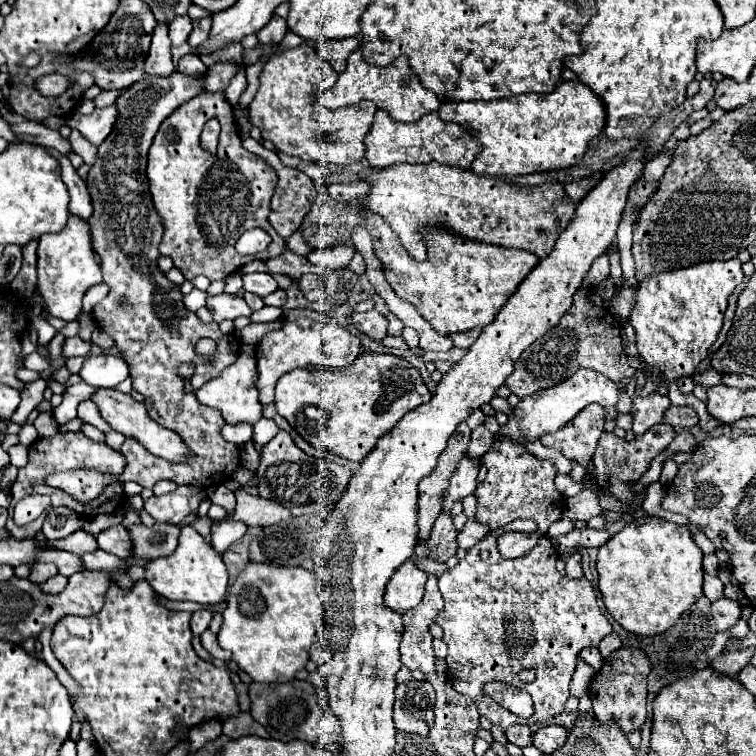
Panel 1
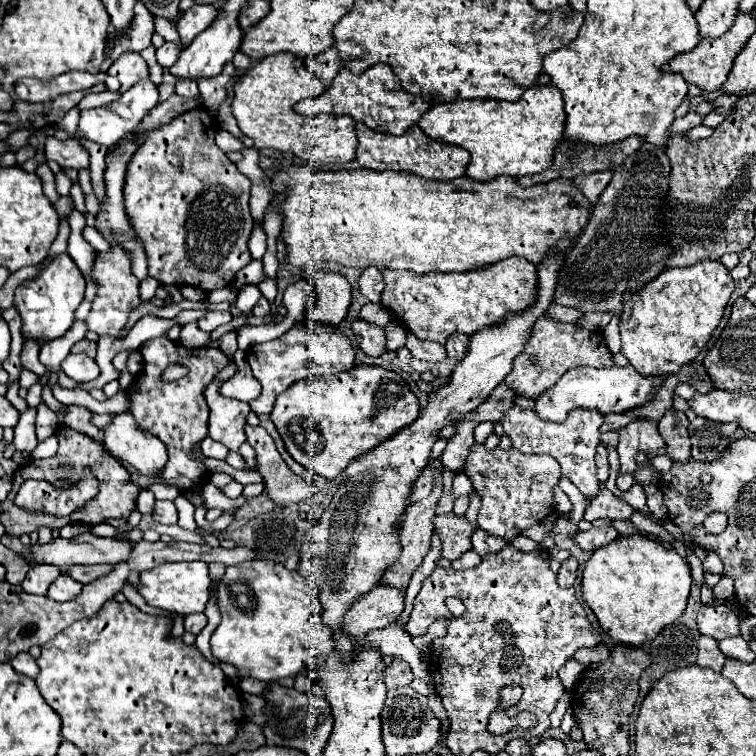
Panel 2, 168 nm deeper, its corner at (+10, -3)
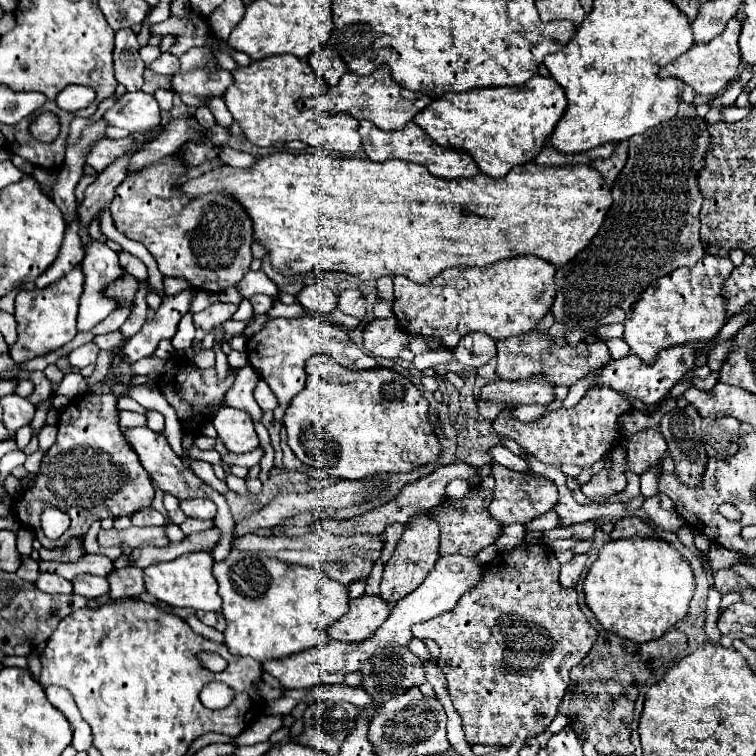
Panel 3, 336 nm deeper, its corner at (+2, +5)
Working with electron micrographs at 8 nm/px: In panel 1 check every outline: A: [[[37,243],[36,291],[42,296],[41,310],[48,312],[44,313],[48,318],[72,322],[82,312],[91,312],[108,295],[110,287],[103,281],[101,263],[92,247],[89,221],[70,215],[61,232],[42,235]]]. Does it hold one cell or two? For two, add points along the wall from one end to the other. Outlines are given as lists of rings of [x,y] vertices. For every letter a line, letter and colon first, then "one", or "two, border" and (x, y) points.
A: two, border (102, 281), (96, 283), (85, 292), (82, 299), (83, 311)

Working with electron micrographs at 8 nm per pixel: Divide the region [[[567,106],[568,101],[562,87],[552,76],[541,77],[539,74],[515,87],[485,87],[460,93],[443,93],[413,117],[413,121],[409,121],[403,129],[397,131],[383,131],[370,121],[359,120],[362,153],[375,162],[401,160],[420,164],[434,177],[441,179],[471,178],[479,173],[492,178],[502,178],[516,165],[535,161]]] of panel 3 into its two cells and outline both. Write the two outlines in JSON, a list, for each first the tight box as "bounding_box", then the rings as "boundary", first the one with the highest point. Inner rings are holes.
[{"bounding_box":[413,74,568,178],"boundary":[[[536,74],[531,76],[528,82],[515,87],[485,87],[460,93],[443,93],[413,117],[413,121],[438,145],[450,150],[463,151],[470,155],[484,175],[492,178],[502,178],[516,165],[535,161],[538,154],[546,146],[552,131],[564,115],[567,106],[568,101],[564,91],[552,79],[552,76],[541,77]]]},{"bounding_box":[359,120,481,180],"boundary":[[[359,120],[359,135],[362,140],[362,153],[367,155],[370,161],[409,161],[425,167],[434,177],[447,180],[471,178],[481,173],[470,155],[438,145],[414,121],[409,121],[403,129],[397,131],[383,131],[370,121]]]}]

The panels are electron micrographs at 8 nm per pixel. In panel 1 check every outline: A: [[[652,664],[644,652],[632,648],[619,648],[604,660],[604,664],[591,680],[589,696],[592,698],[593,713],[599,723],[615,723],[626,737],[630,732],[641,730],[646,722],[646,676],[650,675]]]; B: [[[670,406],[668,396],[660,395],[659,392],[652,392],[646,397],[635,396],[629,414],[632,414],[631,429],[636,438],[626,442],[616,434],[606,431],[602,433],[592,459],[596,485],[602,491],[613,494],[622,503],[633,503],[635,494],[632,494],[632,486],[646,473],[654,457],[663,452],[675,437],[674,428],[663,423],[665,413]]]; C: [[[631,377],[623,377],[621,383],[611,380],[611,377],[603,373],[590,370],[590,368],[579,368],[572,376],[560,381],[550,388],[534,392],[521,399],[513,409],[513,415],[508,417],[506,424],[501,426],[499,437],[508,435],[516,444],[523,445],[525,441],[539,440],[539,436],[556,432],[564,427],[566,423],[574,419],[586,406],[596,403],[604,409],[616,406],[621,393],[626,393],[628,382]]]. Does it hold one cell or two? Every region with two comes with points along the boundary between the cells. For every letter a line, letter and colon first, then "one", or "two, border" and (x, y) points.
A: one
B: two, border (662, 423), (652, 426), (636, 437)
C: one

